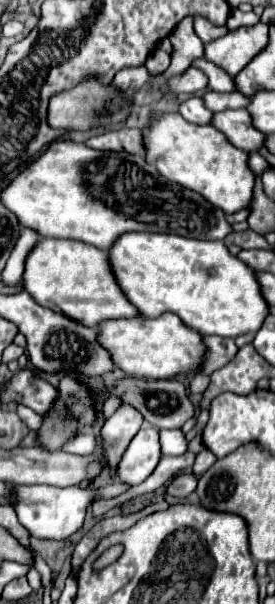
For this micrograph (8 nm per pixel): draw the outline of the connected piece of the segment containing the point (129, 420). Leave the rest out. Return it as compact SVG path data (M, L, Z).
M119 406L117 412L107 418L103 426L103 440L99 446L99 456L111 466L117 468L125 448L133 440L133 436L139 432L143 424L143 418L139 418L139 410L133 410L133 406Z

